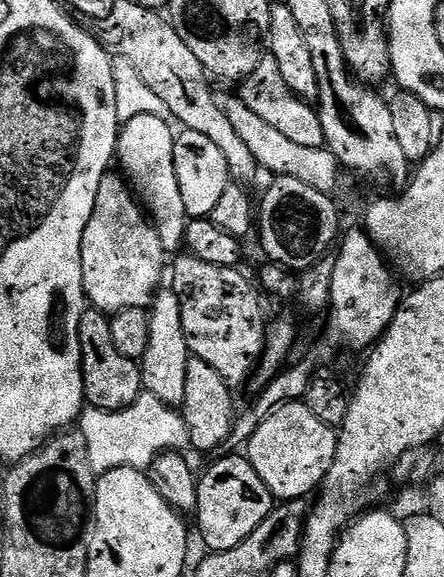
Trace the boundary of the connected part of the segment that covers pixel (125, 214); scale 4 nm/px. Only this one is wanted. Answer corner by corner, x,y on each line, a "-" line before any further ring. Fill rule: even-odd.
108,172
101,180
101,188
97,188
93,216
81,240
81,276
88,303
108,316
129,308
150,307
152,298
164,285
167,258
169,262
161,236
157,236
127,179

